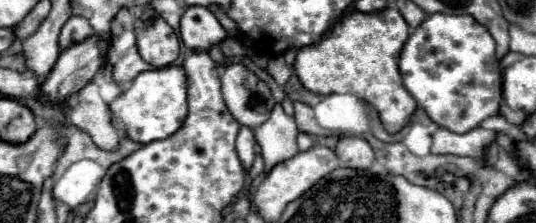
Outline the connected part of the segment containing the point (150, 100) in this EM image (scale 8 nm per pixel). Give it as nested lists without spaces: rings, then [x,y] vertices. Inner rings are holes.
[[[168,65],[162,69],[150,69],[140,73],[130,83],[130,87],[112,101],[110,109],[114,111],[114,117],[118,117],[124,123],[124,133],[130,139],[138,143],[166,139],[180,129],[180,125],[188,115],[186,87],[188,87],[188,79],[186,79],[184,67]]]

